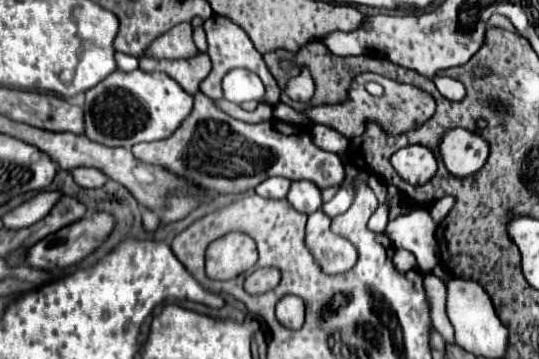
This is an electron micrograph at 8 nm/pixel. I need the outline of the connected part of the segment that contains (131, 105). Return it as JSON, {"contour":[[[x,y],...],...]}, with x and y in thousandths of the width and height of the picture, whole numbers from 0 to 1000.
{"contour":[[[260,189],[245,201],[208,201],[178,245],[160,256],[156,334],[160,379],[193,407],[245,412],[256,396],[282,396],[312,384],[356,312],[356,262],[349,262],[327,223],[304,201],[267,201]]]}

